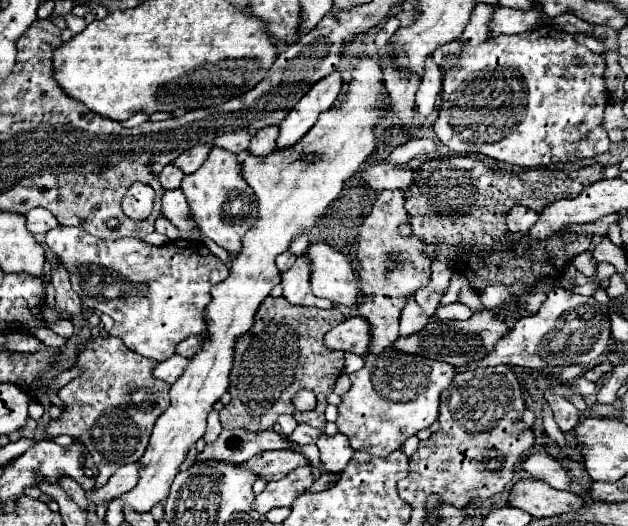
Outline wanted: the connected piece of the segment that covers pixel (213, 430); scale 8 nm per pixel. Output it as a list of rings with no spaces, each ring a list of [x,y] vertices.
[[[213,410],[213,412],[209,412],[209,418],[207,418],[207,432],[205,432],[205,436],[203,436],[203,440],[209,444],[209,442],[213,442],[213,440],[217,440],[217,436],[221,434],[221,422],[219,422],[219,414]]]

